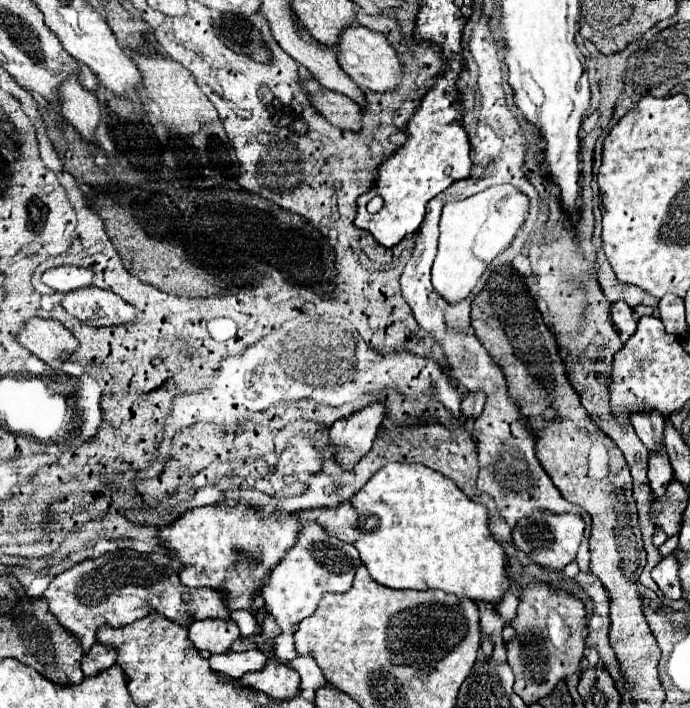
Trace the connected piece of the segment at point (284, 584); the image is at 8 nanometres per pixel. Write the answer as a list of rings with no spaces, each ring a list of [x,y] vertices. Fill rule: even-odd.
[[[314,523],[304,525],[296,545],[290,549],[290,553],[282,559],[282,563],[270,575],[270,579],[276,579],[278,583],[268,583],[262,593],[266,601],[266,611],[274,615],[276,623],[282,629],[282,633],[274,639],[272,657],[276,657],[282,663],[288,663],[298,655],[294,647],[292,627],[316,611],[322,595],[346,593],[352,585],[352,579],[358,567],[360,567],[360,557],[354,545],[348,545],[344,541],[338,541],[336,537],[330,537],[320,525],[314,525]]]

